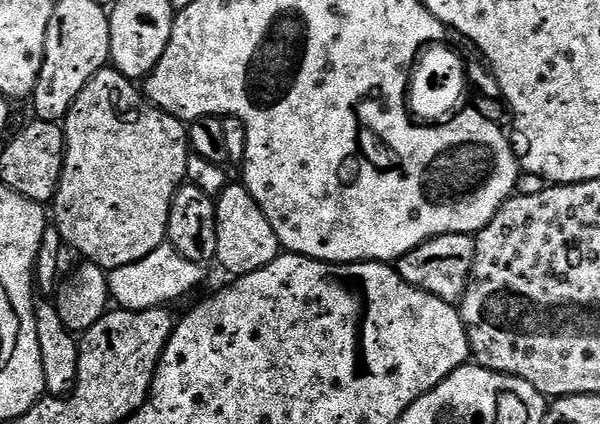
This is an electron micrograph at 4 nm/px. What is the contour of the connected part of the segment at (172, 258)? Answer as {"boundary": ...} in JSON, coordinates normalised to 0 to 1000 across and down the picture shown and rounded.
{"boundary":[[[272,575],[252,599],[210,630],[187,634],[177,651],[183,708],[200,729],[248,731],[285,719],[285,712],[328,679],[342,658],[343,627],[318,620],[292,592],[288,578]]]}

